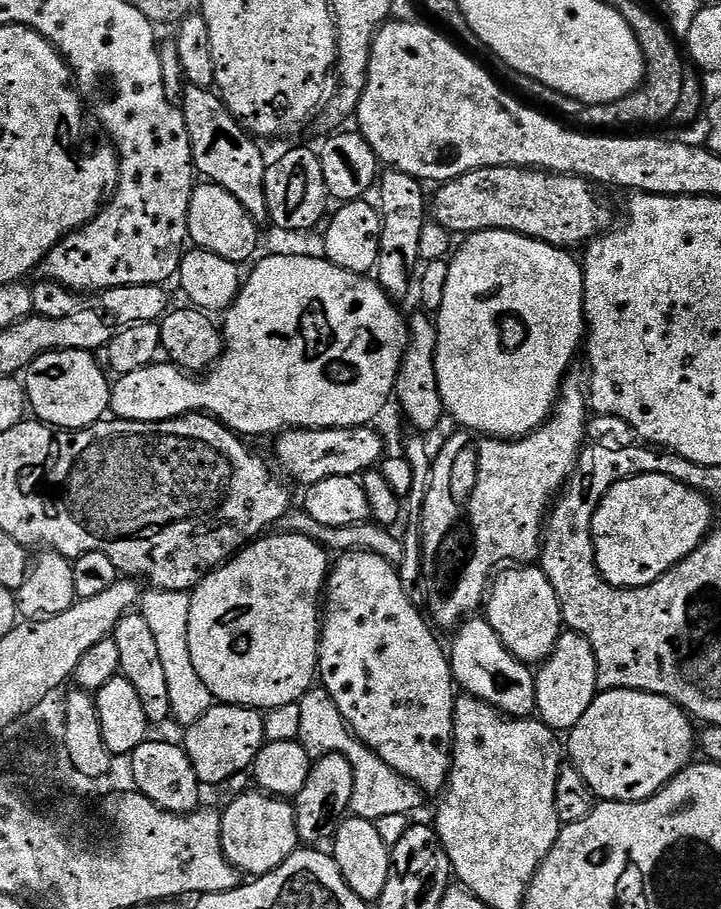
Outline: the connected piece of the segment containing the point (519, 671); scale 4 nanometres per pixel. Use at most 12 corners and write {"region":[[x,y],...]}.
{"region":[[487,618],[455,629],[450,663],[461,693],[505,716],[536,712],[533,669]]}

